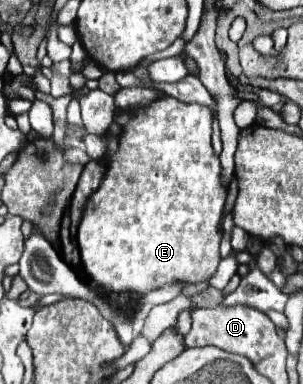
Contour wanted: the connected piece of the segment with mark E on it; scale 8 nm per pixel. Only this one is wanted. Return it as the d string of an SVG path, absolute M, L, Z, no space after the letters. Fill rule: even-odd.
M162 97L162 99L152 101L146 107L130 109L130 111L118 111L114 115L114 123L106 131L106 143L108 143L106 157L110 157L110 161L106 163L106 171L104 171L100 187L88 197L88 201L84 205L82 219L80 219L80 225L78 225L78 233L76 233L76 243L78 243L84 273L90 277L90 283L94 285L94 289L98 293L102 293L102 295L110 295L110 293L144 295L144 293L150 293L150 291L160 289L160 287L170 285L170 283L178 283L182 287L198 285L202 281L210 281L210 277L216 273L218 263L222 259L222 255L220 255L220 241L222 241L220 225L222 225L222 219L224 219L228 185L224 185L224 181L222 181L220 157L214 153L210 137L212 137L212 111L204 105L182 103L174 97Z

